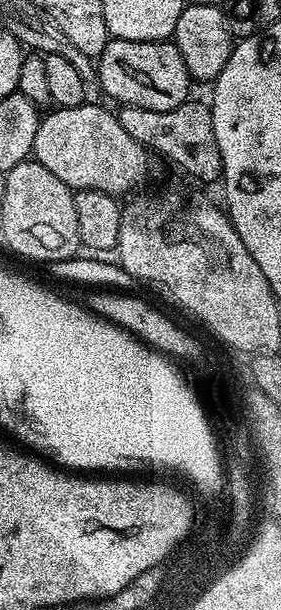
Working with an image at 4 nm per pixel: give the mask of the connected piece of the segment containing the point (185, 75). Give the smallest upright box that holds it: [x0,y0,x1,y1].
[97,37,193,111]

